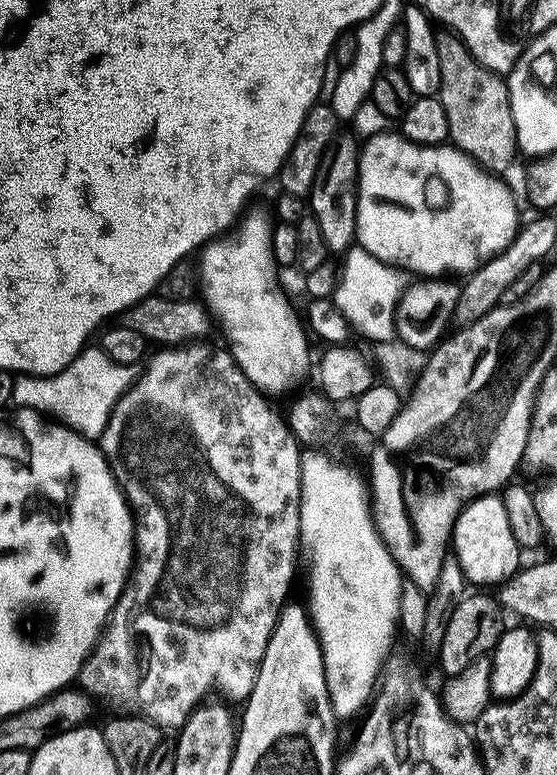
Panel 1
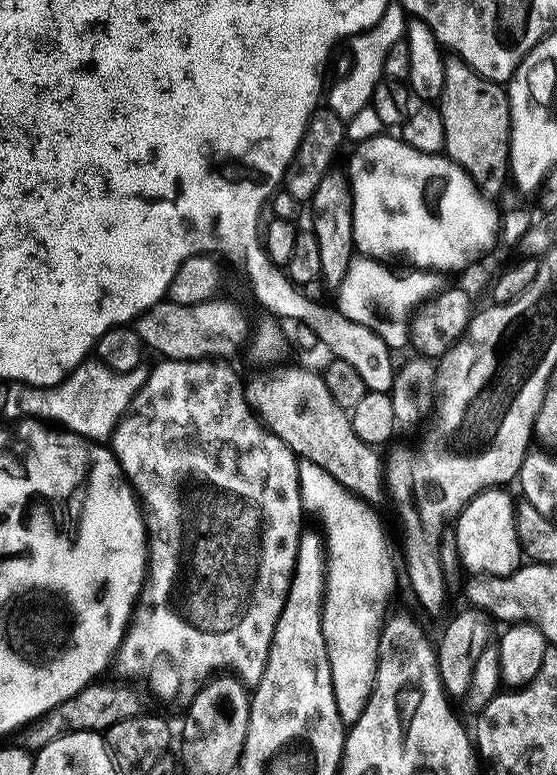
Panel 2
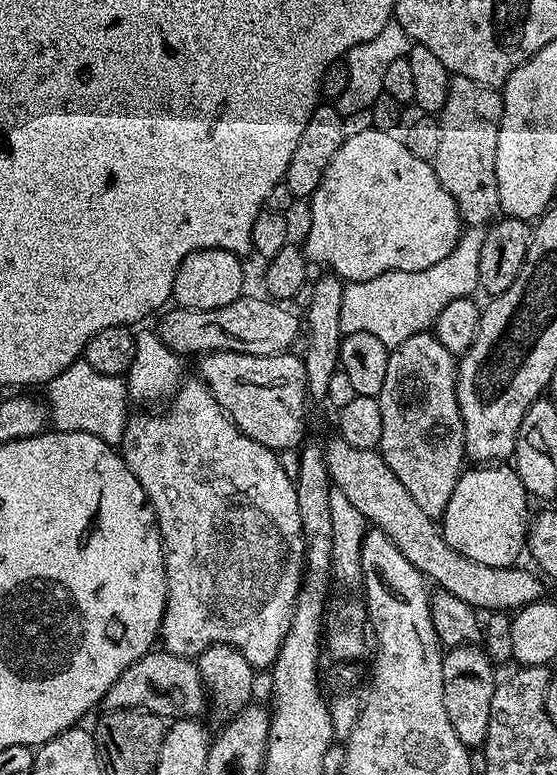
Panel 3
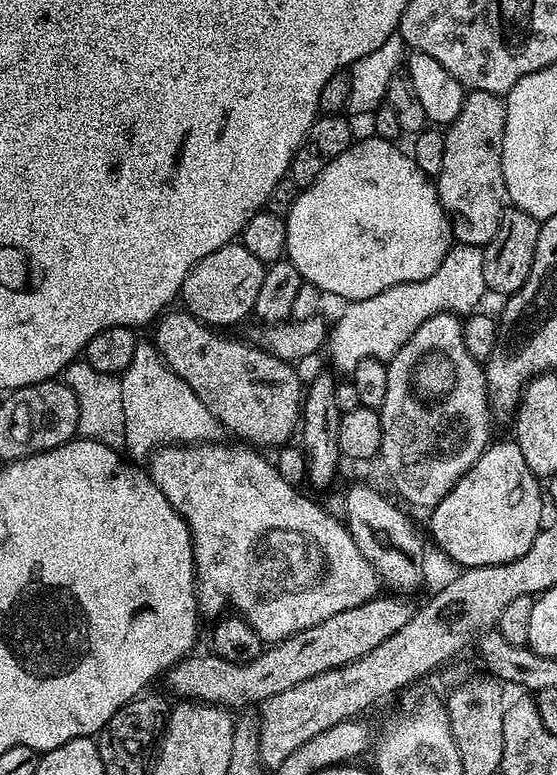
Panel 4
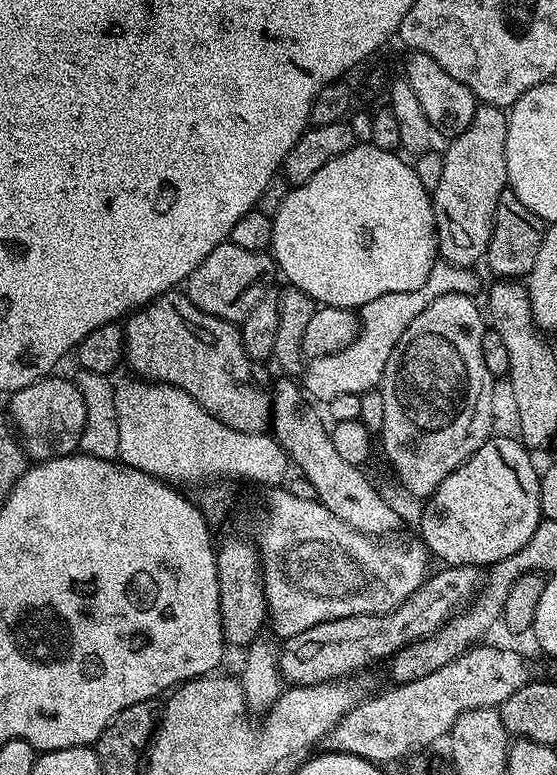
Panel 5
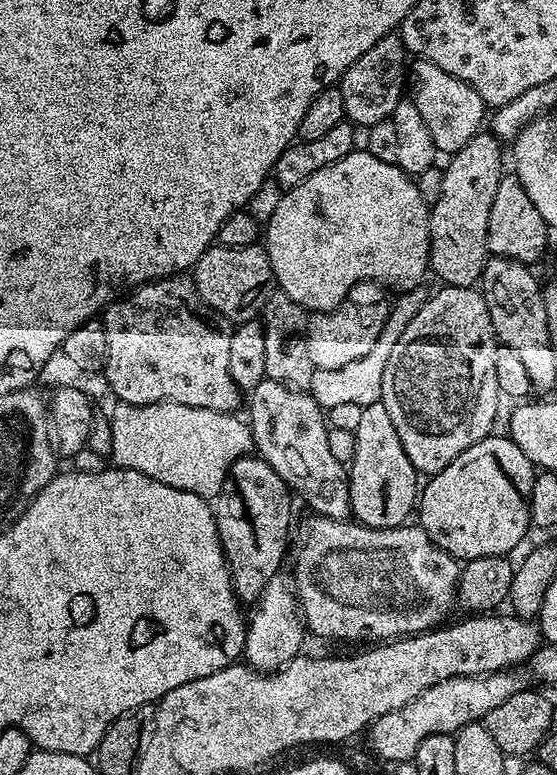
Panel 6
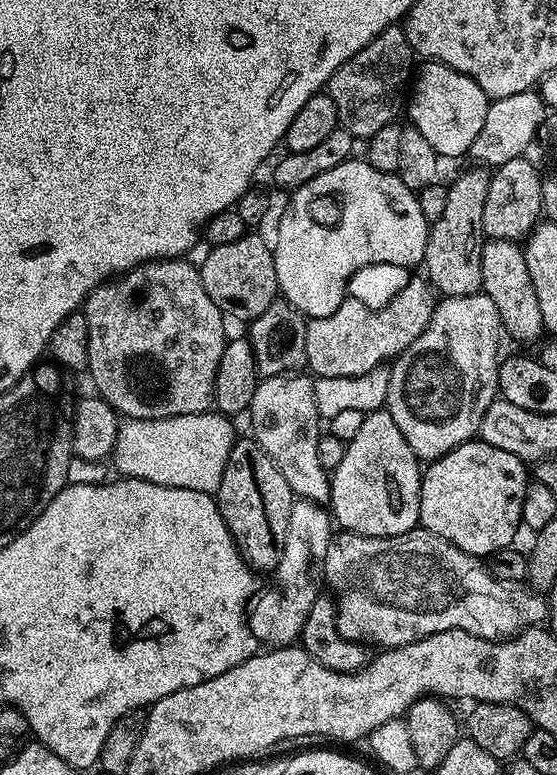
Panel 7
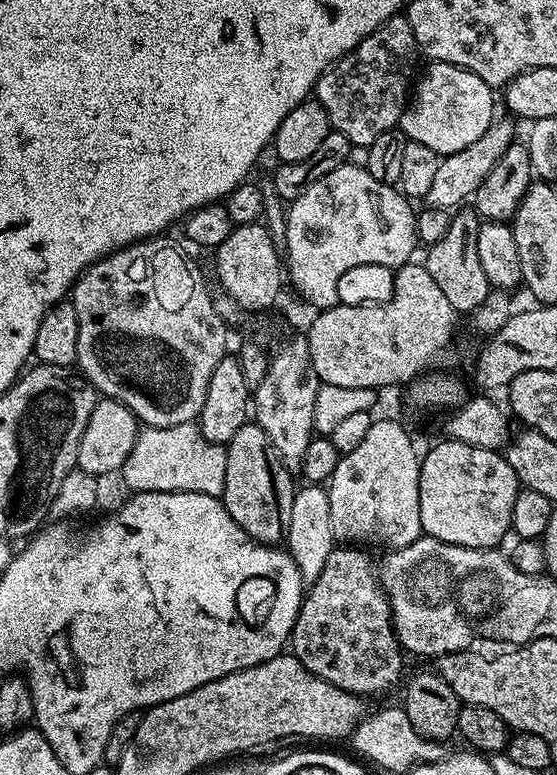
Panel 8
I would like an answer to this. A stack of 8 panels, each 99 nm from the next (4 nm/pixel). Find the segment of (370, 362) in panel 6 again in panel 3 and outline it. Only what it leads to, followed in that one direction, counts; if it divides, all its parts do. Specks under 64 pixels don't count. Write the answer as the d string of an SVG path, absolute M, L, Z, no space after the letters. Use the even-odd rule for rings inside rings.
M465 227L455 250L446 258L442 258L442 262L434 262L434 266L424 268L420 272L384 272L378 278L349 283L342 294L341 333L365 332L372 334L374 338L378 338L378 342L382 342L391 350L398 347L400 343L406 342L406 338L431 329L435 325L438 314L442 314L442 310L446 310L446 306L450 306L450 302L463 296L471 297L472 291L480 288L478 262L482 262L485 235L483 227Z

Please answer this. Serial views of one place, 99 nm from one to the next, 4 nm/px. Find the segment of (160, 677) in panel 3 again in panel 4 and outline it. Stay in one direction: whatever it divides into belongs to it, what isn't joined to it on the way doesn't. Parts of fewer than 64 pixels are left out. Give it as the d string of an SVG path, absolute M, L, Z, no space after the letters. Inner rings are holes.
M380 594L356 608L342 610L318 626L310 626L287 640L265 647L257 660L245 664L232 664L215 654L193 654L168 669L168 688L174 695L180 696L176 698L187 698L201 704L219 704L229 710L237 710L243 704L255 705L274 694L282 694L282 690L290 690L290 686L298 686L308 678L341 668L370 654L370 650L374 650L374 646L382 646L390 634L398 634L398 630L410 622L414 604L408 598L389 597L387 599Z

